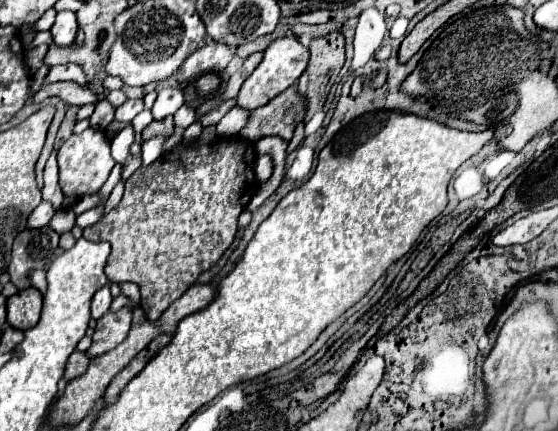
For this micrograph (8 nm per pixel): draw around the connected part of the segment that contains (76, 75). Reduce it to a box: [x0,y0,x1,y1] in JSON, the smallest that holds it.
[44,64,86,86]

